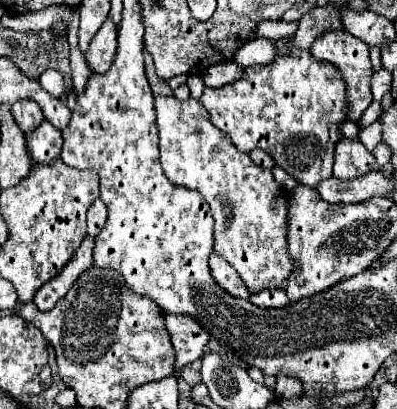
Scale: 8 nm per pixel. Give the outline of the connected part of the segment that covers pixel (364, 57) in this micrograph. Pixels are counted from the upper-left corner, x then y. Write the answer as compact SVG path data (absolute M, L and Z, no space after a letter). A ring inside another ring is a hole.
M327 31L321 37L317 37L317 41L311 45L309 53L317 61L331 63L341 71L341 77L347 85L347 93L345 93L345 97L347 97L347 121L359 123L363 111L373 101L371 85L369 85L369 79L371 79L371 73L373 73L373 67L371 67L371 61L369 61L369 47L365 43L357 41L357 37L351 37L345 31Z

